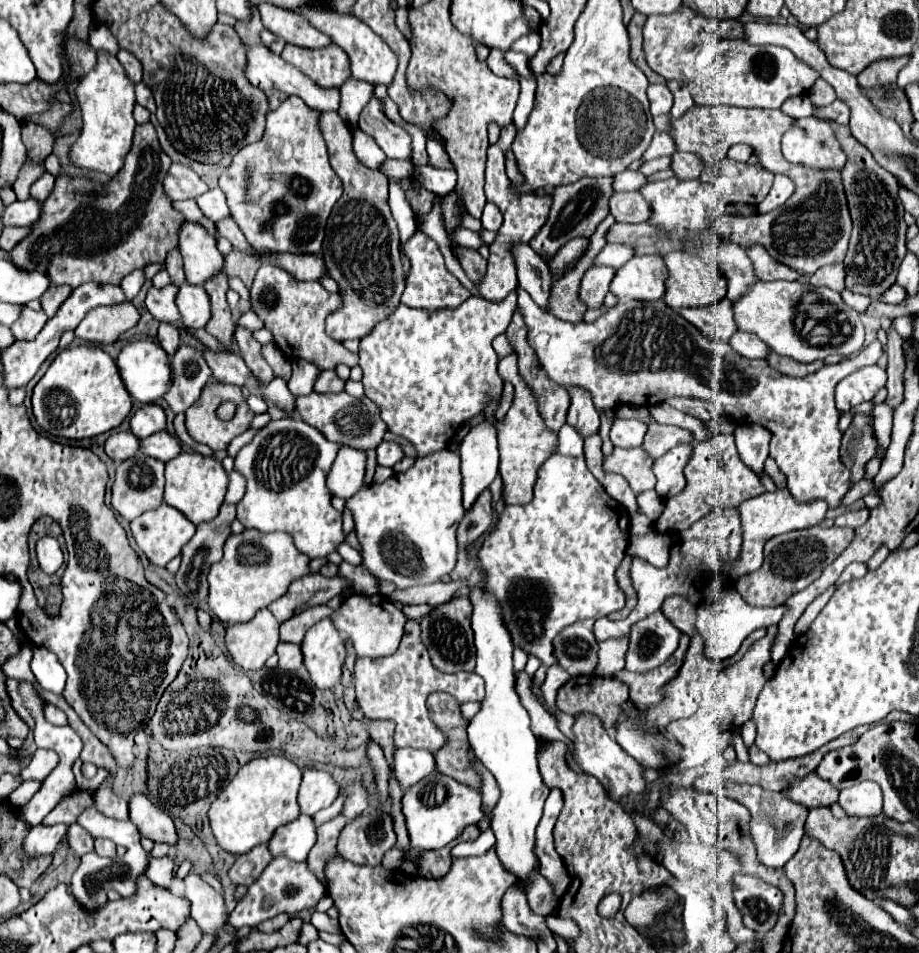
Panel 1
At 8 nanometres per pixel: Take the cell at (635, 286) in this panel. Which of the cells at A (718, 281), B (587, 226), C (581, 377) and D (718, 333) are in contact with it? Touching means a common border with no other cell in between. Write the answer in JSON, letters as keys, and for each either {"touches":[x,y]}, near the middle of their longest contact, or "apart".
{"A":{"touches":[666,275]},"B":"apart","C":{"touches":[641,300]},"D":"apart"}

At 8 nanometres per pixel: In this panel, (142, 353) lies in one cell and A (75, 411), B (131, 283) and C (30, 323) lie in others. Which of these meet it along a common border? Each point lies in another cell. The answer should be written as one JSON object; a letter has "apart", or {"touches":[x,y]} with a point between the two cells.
{"A":{"touches":[122,380]},"B":"apart","C":"apart"}

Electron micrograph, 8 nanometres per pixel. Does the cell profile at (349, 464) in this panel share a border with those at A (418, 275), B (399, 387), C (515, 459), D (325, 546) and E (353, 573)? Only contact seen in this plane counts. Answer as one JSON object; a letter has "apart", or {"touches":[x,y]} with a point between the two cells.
{"A":"apart","B":"apart","C":"apart","D":{"touches":[329,473]},"E":"apart"}

